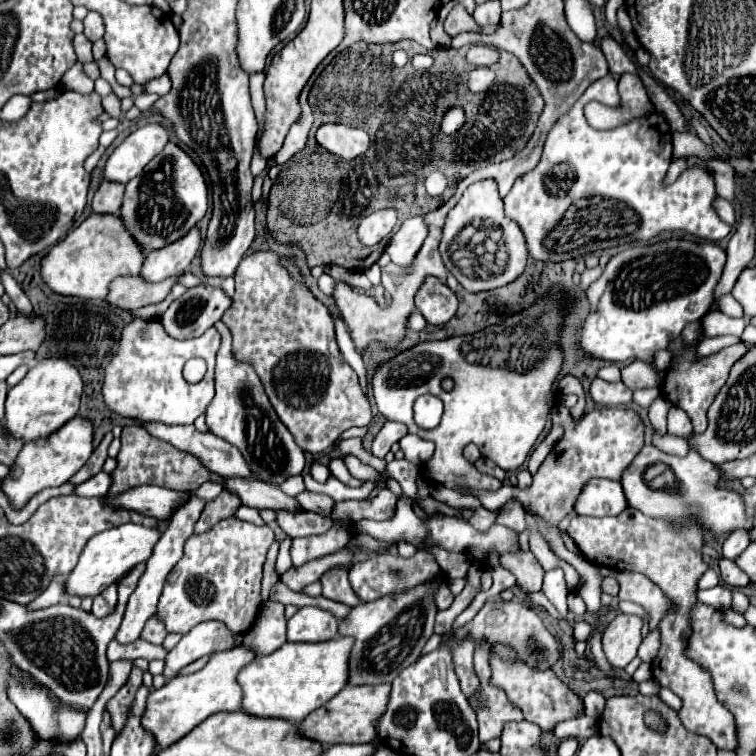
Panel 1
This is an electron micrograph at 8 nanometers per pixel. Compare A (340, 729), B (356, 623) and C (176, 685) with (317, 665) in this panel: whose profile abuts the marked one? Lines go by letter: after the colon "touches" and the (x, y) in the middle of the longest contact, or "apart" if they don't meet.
A: touches (322, 705)
B: touches (348, 654)
C: touches (238, 681)

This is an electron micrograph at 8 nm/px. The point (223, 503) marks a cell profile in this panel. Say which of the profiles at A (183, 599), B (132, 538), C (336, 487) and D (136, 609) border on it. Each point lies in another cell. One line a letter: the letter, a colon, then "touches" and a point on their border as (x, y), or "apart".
A: touches (214, 524)
B: apart
C: apart
D: touches (198, 517)

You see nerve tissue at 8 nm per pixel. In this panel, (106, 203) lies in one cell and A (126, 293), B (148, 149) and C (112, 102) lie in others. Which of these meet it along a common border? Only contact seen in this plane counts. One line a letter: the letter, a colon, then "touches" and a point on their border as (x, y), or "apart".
A: apart
B: touches (113, 182)
C: apart

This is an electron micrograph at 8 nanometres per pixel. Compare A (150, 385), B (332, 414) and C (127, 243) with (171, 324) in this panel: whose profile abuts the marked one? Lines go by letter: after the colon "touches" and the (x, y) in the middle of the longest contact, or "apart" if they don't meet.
A: touches (179, 338)
B: touches (227, 308)
C: apart

